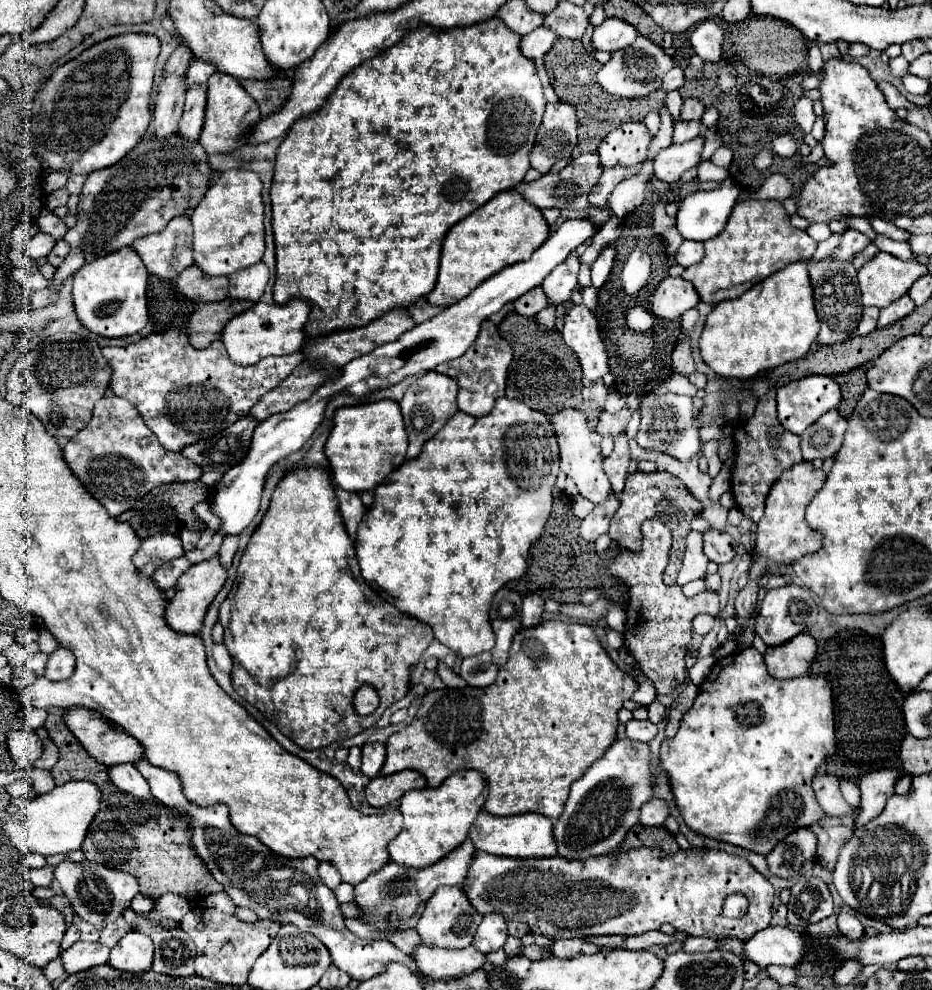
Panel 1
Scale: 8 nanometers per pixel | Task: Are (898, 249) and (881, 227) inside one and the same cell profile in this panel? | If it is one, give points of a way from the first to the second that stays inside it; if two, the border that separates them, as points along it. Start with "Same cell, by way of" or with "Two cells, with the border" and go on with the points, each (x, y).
Two cells, with the border (877, 235), (884, 235), (889, 239), (893, 239), (893, 241), (908, 242)

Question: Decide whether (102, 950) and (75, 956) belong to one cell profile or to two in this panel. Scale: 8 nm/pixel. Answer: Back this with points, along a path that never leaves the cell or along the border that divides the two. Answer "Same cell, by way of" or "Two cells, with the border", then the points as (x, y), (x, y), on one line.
Same cell, by way of (76, 957)

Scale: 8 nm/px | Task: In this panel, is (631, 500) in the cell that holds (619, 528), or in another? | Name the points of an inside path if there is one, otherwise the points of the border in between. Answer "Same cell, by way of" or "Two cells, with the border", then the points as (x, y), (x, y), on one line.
Same cell, by way of (617, 518)

